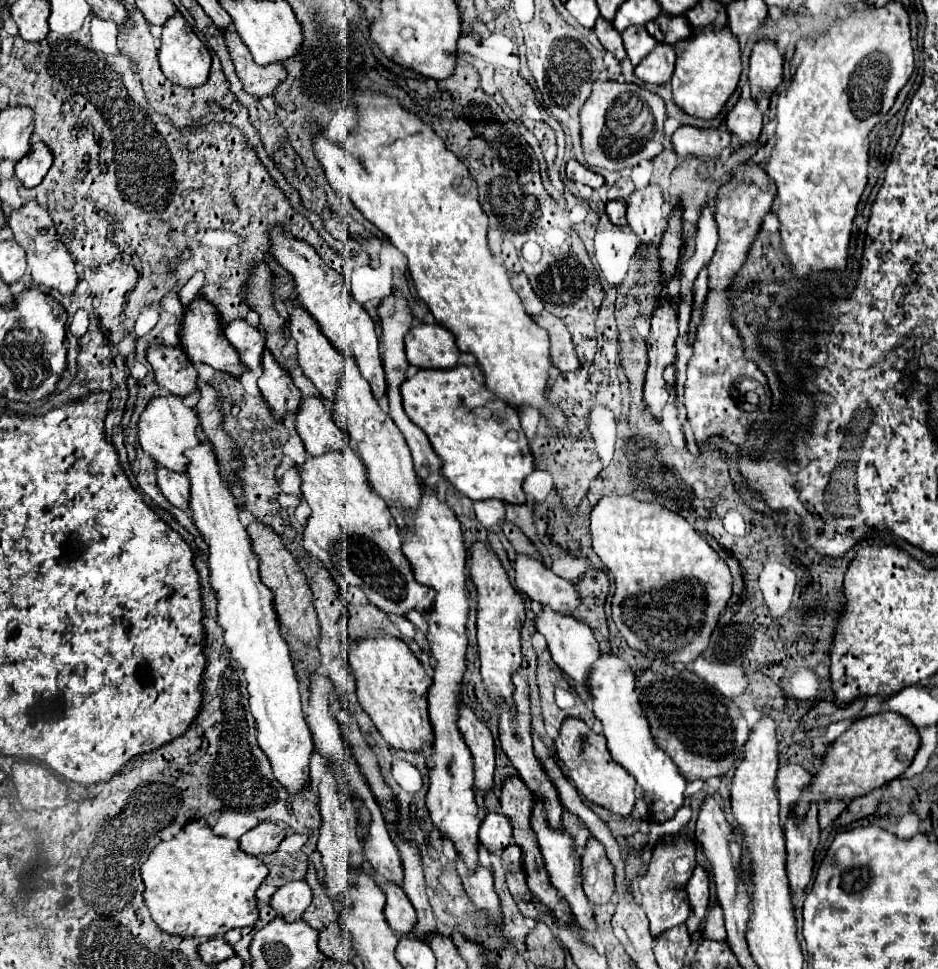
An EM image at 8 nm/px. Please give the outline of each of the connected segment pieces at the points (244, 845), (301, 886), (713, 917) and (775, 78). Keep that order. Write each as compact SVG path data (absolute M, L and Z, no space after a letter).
M260 822L256 828L248 830L240 838L240 848L252 856L262 856L268 852L274 852L280 842L284 840L286 830L272 822Z
M292 880L280 886L272 896L272 908L288 922L300 920L312 902L312 890L304 880Z
M718 902L710 908L710 912L708 912L708 916L706 916L706 922L704 922L704 928L702 928L702 934L704 934L704 938L726 940L724 914L722 914L722 908L720 908Z
M760 38L750 56L750 88L752 98L770 98L776 86L782 82L782 64L784 56L780 54L776 42L772 38Z

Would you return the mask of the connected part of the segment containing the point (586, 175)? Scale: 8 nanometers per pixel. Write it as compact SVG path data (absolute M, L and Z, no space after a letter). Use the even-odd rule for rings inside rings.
M568 160L568 164L566 164L566 172L568 172L568 178L570 178L570 180L582 182L582 184L594 188L594 190L600 188L600 186L604 184L604 178L602 178L600 174L596 174L596 172L592 172L590 168L582 166L578 160Z

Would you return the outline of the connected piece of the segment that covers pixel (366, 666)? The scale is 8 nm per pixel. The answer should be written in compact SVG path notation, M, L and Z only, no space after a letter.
M376 634L368 640L358 642L358 646L350 652L350 664L354 666L358 702L392 748L420 752L424 744L434 742L426 704L426 694L432 686L432 678L406 642Z

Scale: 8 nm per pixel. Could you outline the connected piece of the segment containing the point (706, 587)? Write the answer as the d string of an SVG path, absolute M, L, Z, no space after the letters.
M604 496L594 506L594 510L590 514L590 536L592 536L592 548L594 548L594 552L608 566L608 570L614 574L616 592L614 592L614 598L612 598L612 618L616 622L620 634L628 642L628 646L634 648L634 650L638 650L638 652L642 652L650 660L658 658L658 660L662 660L666 664L690 664L690 662L694 662L708 648L710 636L712 636L712 632L714 632L714 628L718 624L720 612L726 608L726 602L732 596L732 576L730 576L730 570L728 570L726 562L708 546L708 542L702 536L698 536L698 532L682 516L670 512L662 504L640 502L640 500L632 498L632 496Z

